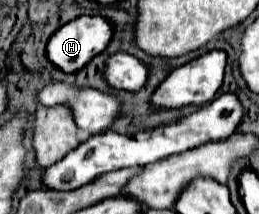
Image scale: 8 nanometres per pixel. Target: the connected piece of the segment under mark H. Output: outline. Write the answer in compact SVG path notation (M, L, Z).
M79 16L61 26L47 42L47 60L61 72L81 70L111 40L113 26L101 16Z

